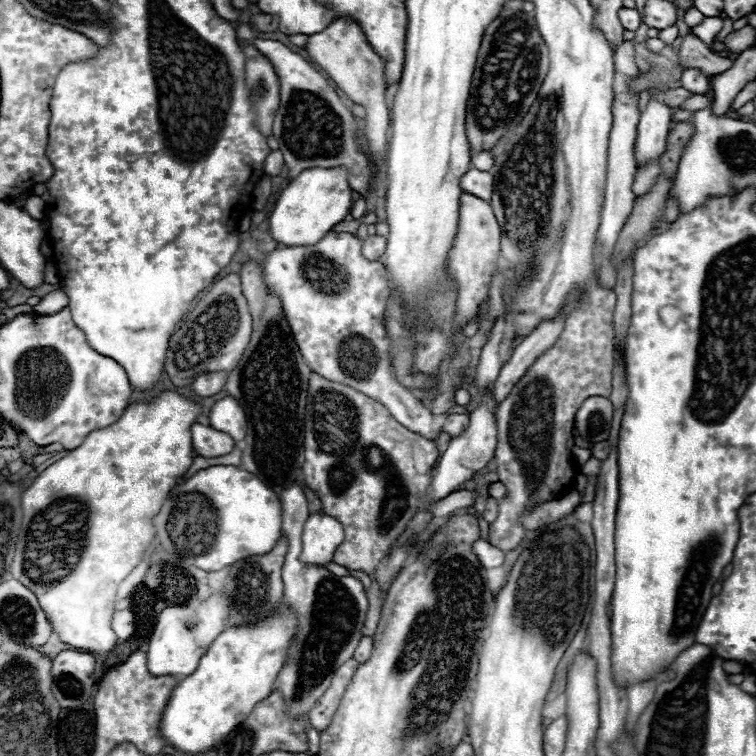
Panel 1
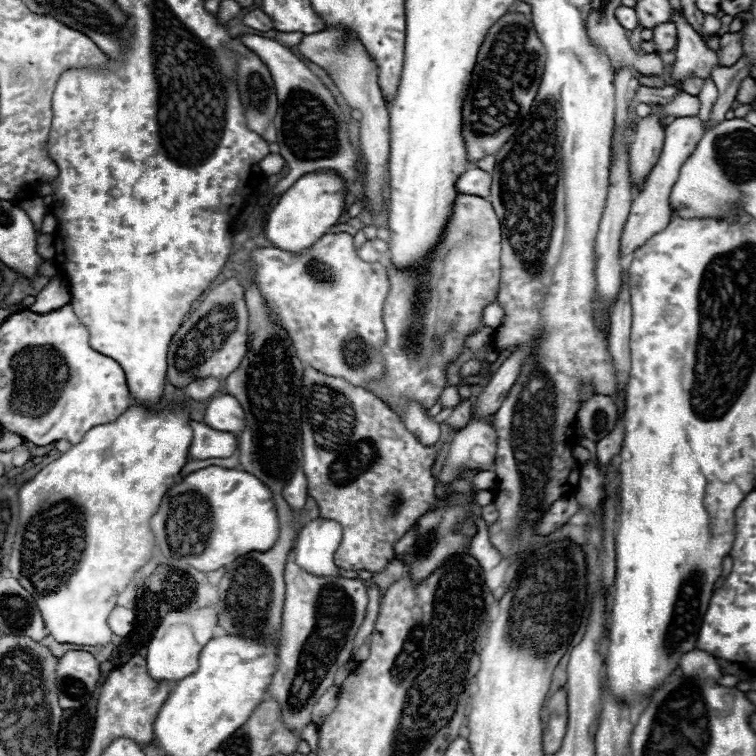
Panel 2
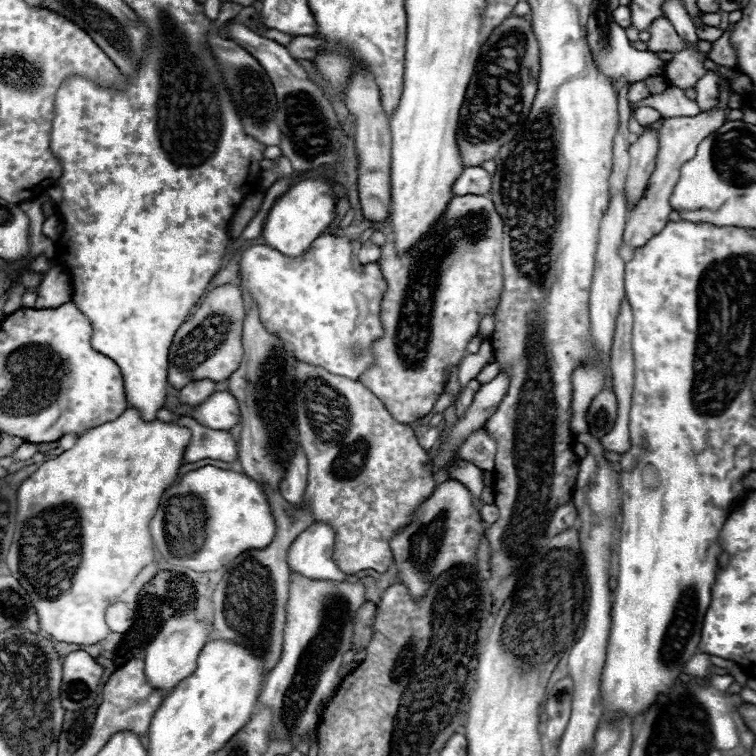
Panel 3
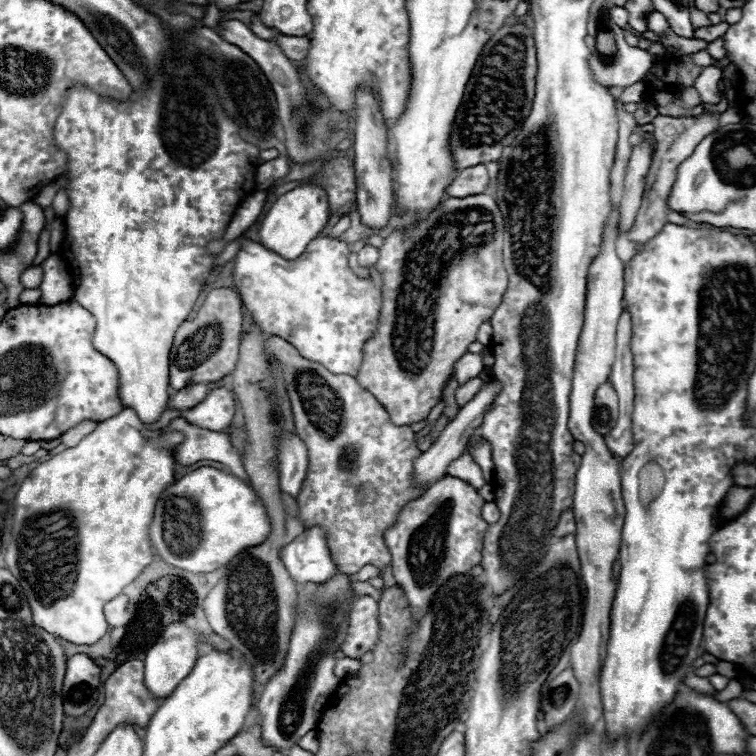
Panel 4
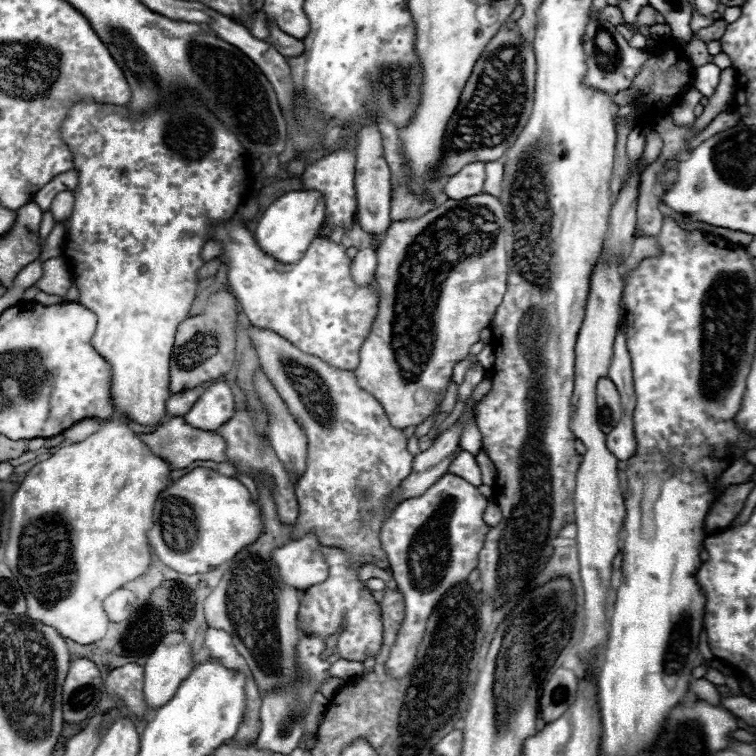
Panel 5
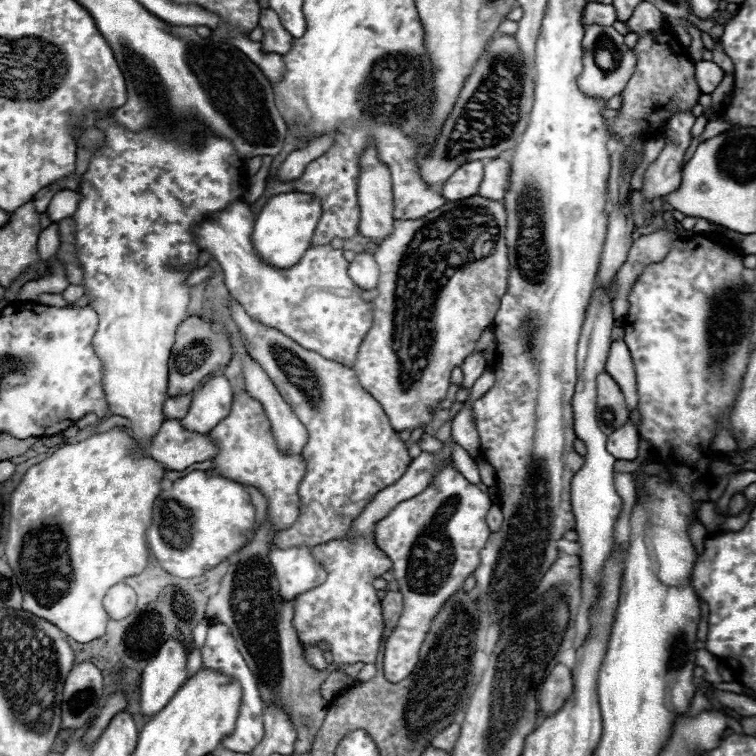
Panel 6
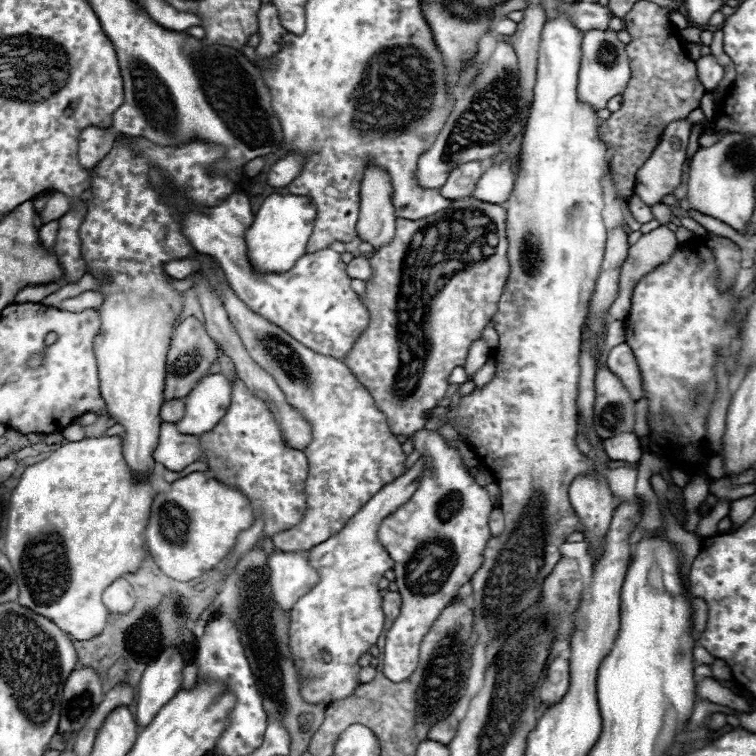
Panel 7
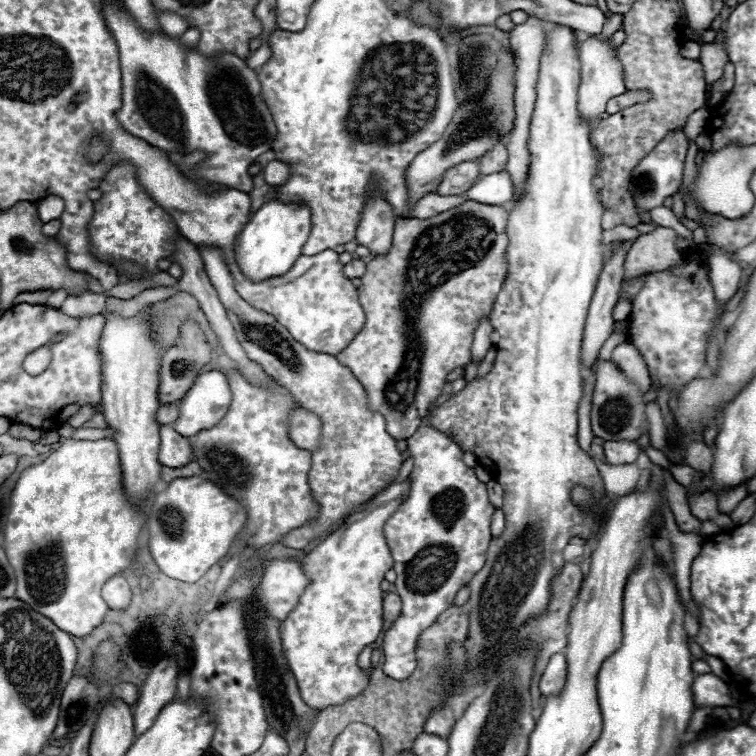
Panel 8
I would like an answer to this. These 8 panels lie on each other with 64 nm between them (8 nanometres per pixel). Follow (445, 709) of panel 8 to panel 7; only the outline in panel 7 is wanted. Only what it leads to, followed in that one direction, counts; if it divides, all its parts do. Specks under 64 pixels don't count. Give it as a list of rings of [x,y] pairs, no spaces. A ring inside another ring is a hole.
[[[448,714],[448,718],[432,724],[432,730],[428,730],[428,736],[432,740],[438,740],[438,742],[448,746],[450,740],[454,738],[454,734],[456,734],[456,728],[458,728],[458,720],[452,714]]]

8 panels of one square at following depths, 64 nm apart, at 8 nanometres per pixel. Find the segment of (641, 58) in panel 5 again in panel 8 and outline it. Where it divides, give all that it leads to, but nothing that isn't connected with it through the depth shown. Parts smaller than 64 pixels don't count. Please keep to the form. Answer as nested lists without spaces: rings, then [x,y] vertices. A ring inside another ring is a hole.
[[[588,36],[584,42],[580,42],[580,48],[578,48],[578,58],[580,58],[578,110],[580,110],[580,118],[586,122],[598,120],[600,114],[606,110],[606,102],[626,92],[624,80],[622,80],[622,66],[614,56],[616,56],[616,50],[610,46],[610,42],[600,42],[596,36]]]

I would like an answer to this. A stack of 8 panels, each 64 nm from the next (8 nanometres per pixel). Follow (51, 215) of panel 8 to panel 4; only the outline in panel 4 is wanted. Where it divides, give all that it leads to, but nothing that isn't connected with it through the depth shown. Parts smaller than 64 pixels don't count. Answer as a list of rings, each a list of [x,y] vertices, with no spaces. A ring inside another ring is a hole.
[[[60,190],[60,192],[54,196],[54,202],[52,202],[54,214],[56,214],[56,216],[66,216],[68,206],[70,206],[70,198],[68,198],[66,190]]]

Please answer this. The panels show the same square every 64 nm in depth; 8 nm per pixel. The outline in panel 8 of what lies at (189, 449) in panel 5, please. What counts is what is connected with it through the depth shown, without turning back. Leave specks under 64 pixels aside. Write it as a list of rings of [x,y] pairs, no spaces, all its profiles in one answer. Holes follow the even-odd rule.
[[[160,426],[158,460],[168,468],[180,468],[180,466],[192,462],[190,438],[180,436],[172,426]]]

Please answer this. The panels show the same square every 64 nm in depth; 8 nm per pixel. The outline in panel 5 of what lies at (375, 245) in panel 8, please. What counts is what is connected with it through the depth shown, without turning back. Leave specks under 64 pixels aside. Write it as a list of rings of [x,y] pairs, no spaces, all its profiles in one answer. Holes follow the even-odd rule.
[[[364,126],[360,132],[360,142],[356,148],[356,196],[358,196],[358,224],[366,234],[384,234],[392,224],[390,202],[392,202],[392,182],[390,168],[382,152],[382,136],[376,126]]]

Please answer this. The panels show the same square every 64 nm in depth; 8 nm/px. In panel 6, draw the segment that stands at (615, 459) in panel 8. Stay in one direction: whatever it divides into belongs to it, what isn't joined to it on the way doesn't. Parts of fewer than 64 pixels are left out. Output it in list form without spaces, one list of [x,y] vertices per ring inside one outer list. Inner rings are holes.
[[[632,422],[612,432],[606,440],[606,450],[616,460],[636,460],[638,458],[638,432]]]

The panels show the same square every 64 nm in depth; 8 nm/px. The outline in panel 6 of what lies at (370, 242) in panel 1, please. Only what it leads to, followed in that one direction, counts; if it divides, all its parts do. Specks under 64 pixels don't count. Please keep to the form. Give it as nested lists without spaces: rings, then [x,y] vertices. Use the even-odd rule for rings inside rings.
[[[368,252],[356,254],[356,258],[348,264],[348,276],[364,290],[376,288],[378,282],[378,266],[374,262],[374,256]]]

